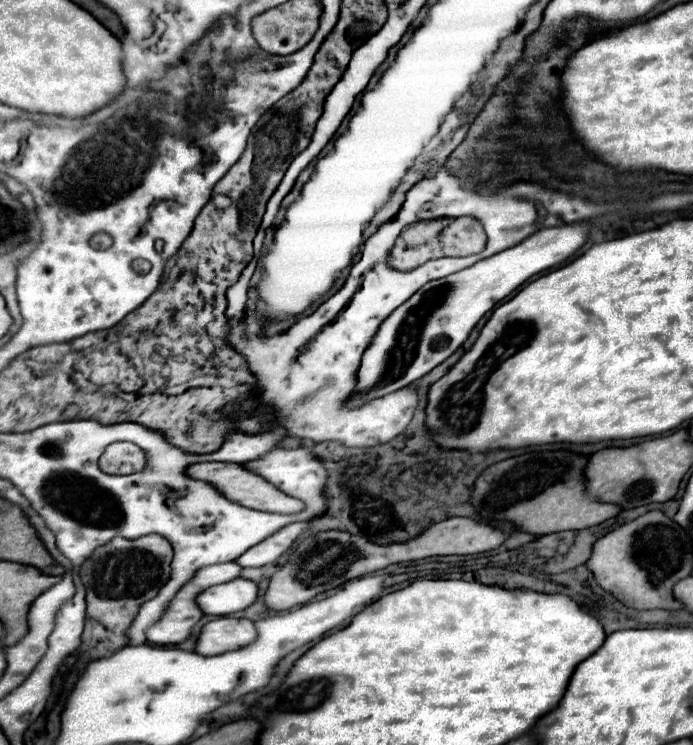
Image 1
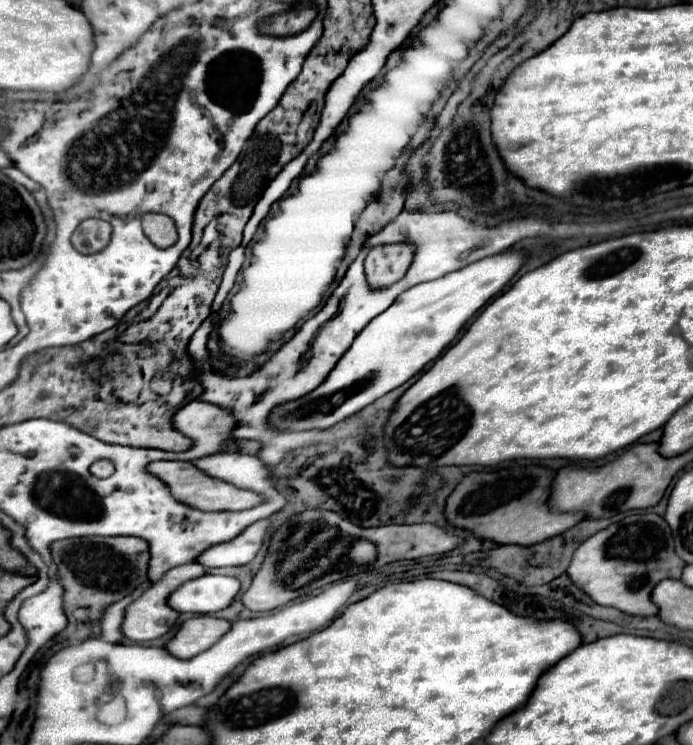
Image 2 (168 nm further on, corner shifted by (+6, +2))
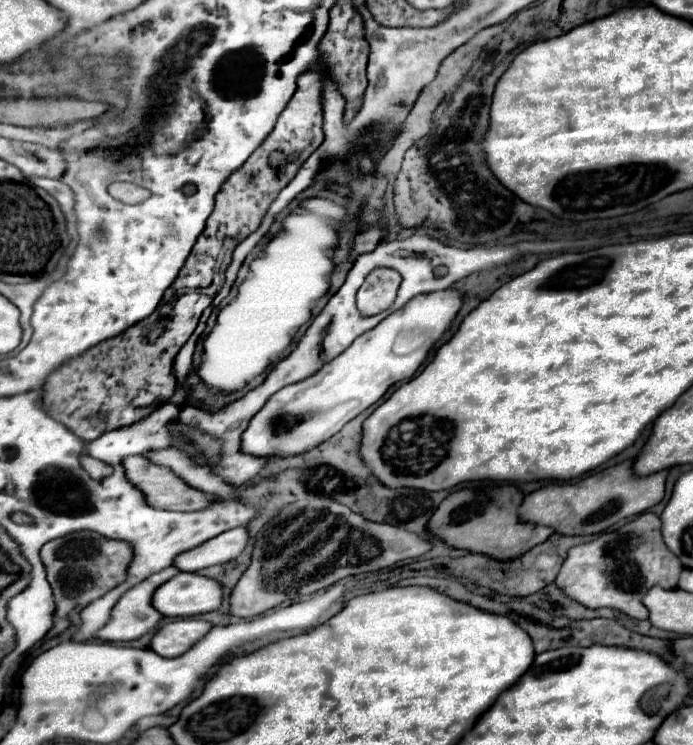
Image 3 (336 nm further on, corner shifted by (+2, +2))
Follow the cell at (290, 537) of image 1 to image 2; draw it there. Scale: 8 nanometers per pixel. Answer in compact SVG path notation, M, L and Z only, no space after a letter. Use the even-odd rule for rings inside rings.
M270 520L254 522L252 526L248 526L248 530L242 530L238 538L228 540L226 544L222 542L222 546L210 546L210 550L206 550L206 554L200 554L196 562L202 562L202 566L206 568L248 564L260 550L270 524L272 524Z

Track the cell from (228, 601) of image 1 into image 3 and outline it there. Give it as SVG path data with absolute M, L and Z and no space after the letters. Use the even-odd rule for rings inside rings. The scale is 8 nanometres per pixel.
M178 574L154 592L154 608L170 618L188 618L218 610L222 584L200 574Z

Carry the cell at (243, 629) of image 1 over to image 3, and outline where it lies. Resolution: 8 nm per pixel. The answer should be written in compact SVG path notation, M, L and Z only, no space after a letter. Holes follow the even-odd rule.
M184 618L166 624L154 638L152 650L164 658L176 658L188 652L198 640L210 632L212 624L198 618Z

